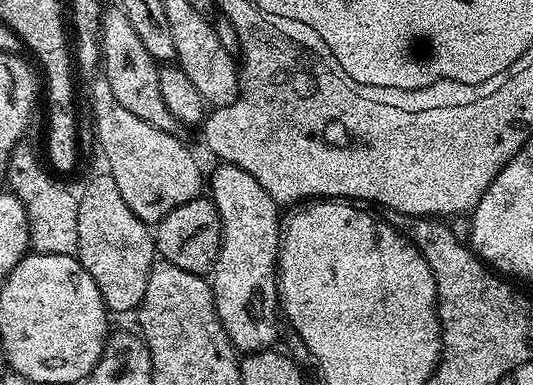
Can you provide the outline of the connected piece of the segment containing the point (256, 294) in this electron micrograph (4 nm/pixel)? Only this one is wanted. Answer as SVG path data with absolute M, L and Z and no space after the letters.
M216 164L215 174L209 177L209 196L215 202L221 227L223 228L223 246L215 260L211 289L215 292L215 310L223 324L223 330L236 350L244 354L254 354L262 350L270 350L275 345L275 336L281 325L281 302L279 300L279 282L277 266L279 263L279 246L281 244L281 221L279 225L280 206L249 175L243 165Z

